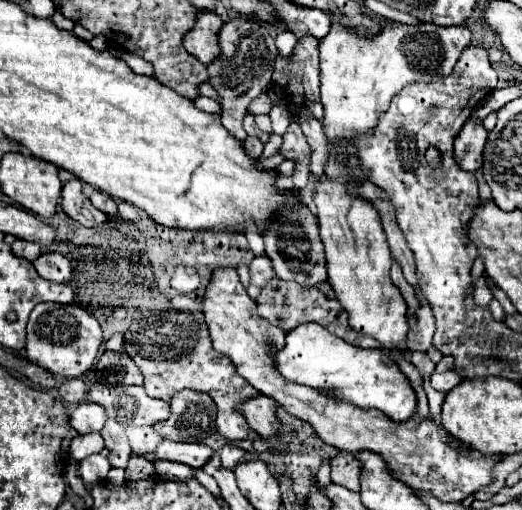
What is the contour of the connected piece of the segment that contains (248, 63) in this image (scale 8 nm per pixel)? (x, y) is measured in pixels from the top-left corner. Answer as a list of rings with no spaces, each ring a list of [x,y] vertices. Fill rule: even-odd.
[[[234,17],[226,21],[218,33],[218,45],[220,55],[208,65],[208,81],[218,93],[218,101],[222,105],[222,125],[230,129],[234,137],[246,139],[246,131],[242,129],[242,117],[250,101],[260,93],[268,91],[278,49],[268,29],[262,23],[254,23],[246,17]]]

